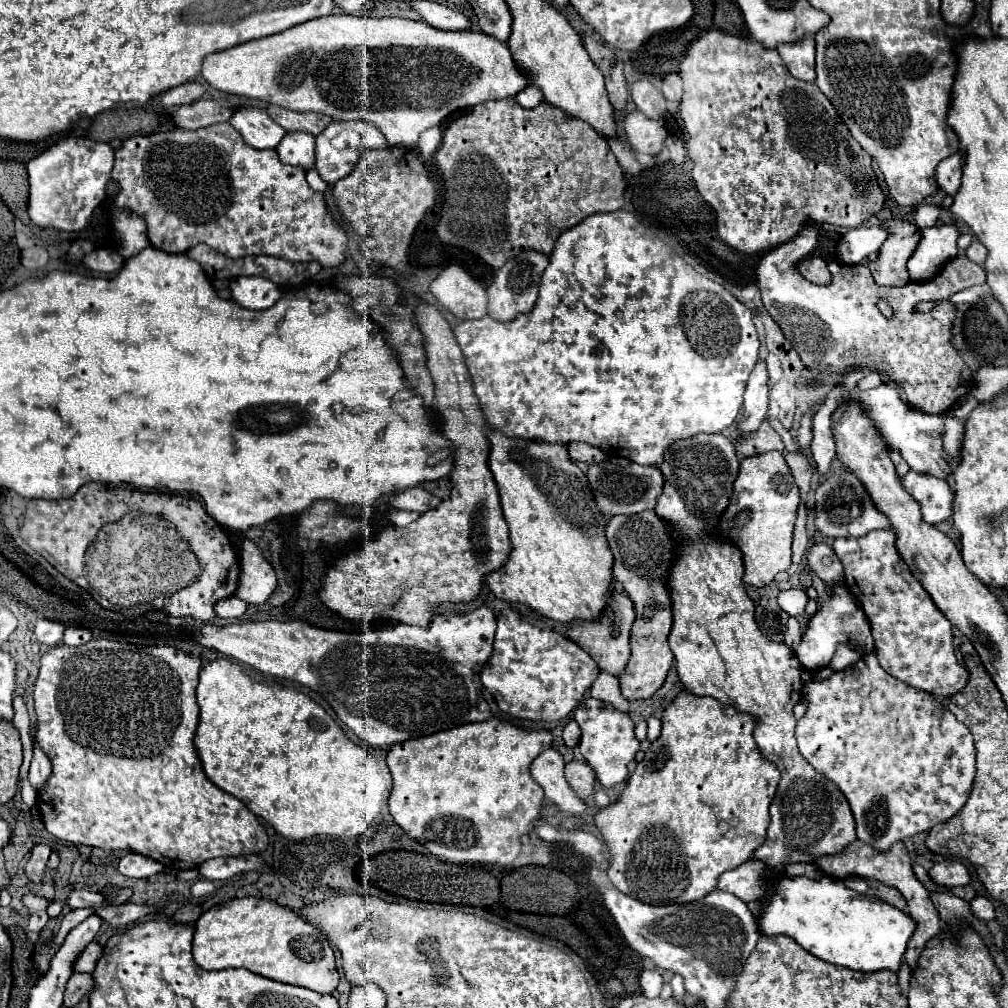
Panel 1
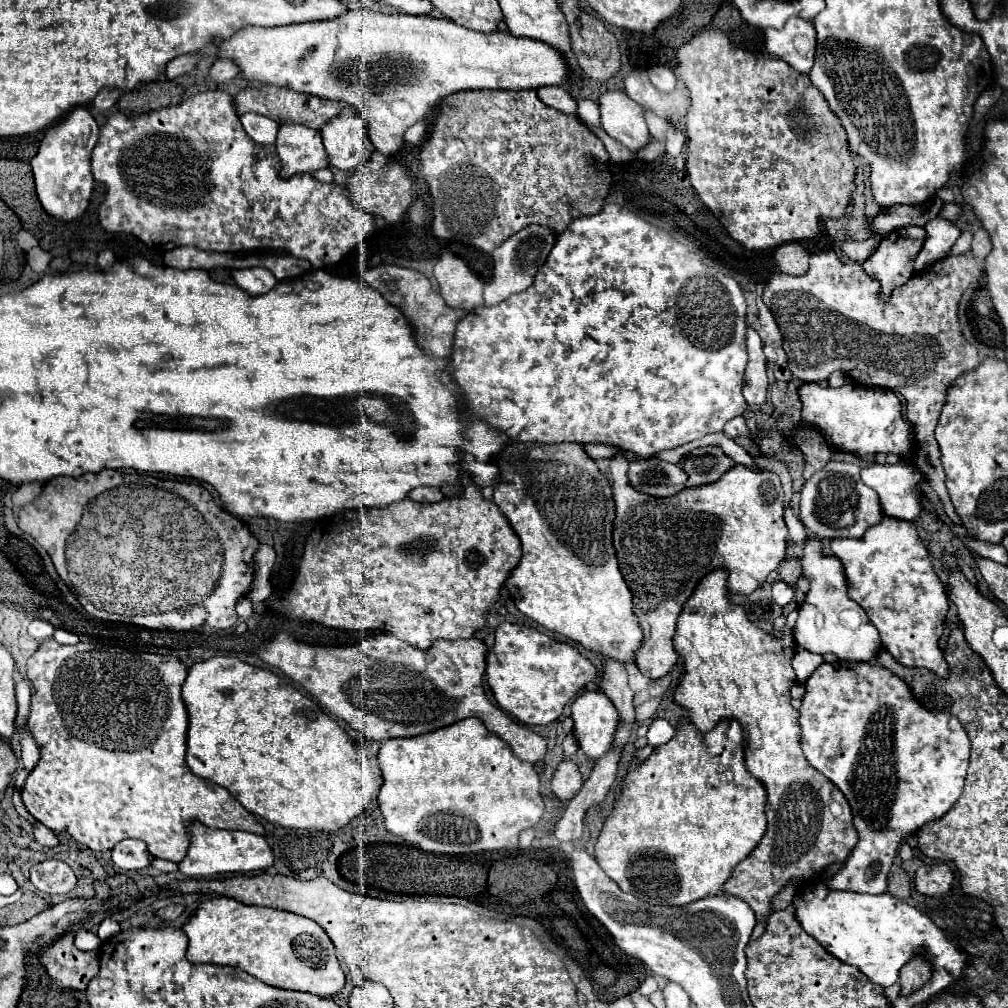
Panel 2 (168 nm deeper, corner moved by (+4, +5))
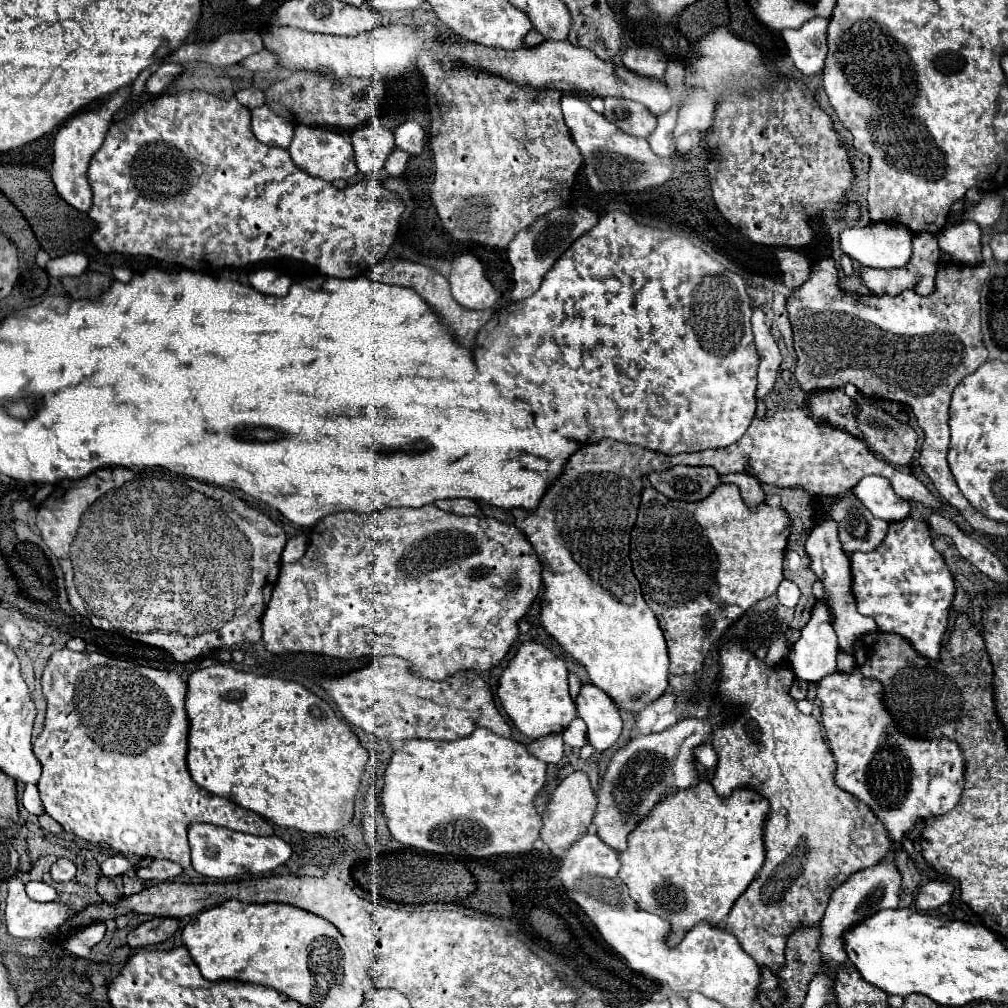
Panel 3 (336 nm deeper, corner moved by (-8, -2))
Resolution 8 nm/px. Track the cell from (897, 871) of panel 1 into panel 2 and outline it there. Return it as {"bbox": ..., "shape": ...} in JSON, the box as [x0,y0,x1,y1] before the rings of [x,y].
{"bbox":[899,958,931,996],"shape":[[[913,958],[911,964],[907,964],[903,970],[901,970],[901,976],[899,976],[899,984],[901,984],[901,992],[899,996],[909,996],[913,994],[915,990],[919,990],[927,980],[929,980],[929,972],[931,966],[921,960],[921,958]]]}

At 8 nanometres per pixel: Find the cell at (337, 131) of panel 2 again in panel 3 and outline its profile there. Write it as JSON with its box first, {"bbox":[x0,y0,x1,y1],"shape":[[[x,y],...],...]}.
{"bbox":[351,125,395,175],"shape":[[[367,125],[351,133],[351,145],[355,151],[355,163],[359,173],[371,175],[383,169],[387,155],[395,147],[395,137],[385,127]]]}

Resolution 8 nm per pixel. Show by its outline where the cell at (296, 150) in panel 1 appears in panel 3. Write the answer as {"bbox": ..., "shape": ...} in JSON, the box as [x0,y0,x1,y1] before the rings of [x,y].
{"bbox":[289,125,357,181],"shape":[[[297,125],[293,141],[289,145],[289,155],[293,163],[305,171],[311,177],[319,177],[325,181],[335,181],[335,179],[349,179],[357,173],[355,159],[353,159],[353,147],[345,135],[335,133],[331,129],[323,127],[307,127],[307,125]]]}

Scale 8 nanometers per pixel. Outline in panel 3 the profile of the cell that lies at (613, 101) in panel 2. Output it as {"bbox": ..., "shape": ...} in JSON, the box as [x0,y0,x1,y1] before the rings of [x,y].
{"bbox":[605,97,657,139],"shape":[[[621,97],[605,99],[605,117],[621,131],[637,139],[647,139],[657,125],[657,119],[647,107],[641,107],[641,103],[633,103]]]}

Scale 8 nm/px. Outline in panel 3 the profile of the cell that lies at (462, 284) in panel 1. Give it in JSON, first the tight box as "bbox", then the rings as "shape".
{"bbox":[449,253,499,309],"shape":[[[469,253],[459,255],[453,261],[449,283],[453,299],[467,309],[487,309],[499,299],[497,291],[483,273],[483,265]]]}

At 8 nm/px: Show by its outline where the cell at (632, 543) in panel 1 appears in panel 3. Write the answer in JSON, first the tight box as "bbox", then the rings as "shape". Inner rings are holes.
{"bbox":[631,483,791,673],"shape":[[[721,483],[709,497],[693,503],[669,501],[653,487],[645,487],[641,493],[639,511],[639,523],[631,533],[633,573],[641,583],[643,597],[653,609],[665,635],[669,649],[669,673],[695,673],[701,669],[703,659],[715,639],[719,639],[721,633],[745,613],[745,609],[777,591],[779,583],[783,581],[783,559],[787,539],[791,535],[791,519],[783,507],[769,507],[767,503],[759,503],[755,511],[749,509],[739,487],[733,483]],[[663,529],[667,537],[673,535],[671,549],[661,543],[659,535]]]}

